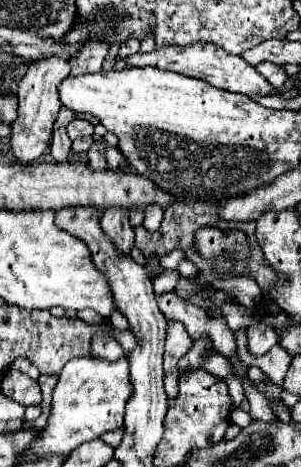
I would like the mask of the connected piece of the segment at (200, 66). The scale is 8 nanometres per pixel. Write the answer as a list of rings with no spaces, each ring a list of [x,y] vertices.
[[[196,44],[196,46],[188,46],[188,48],[178,48],[178,46],[166,46],[160,48],[156,52],[150,54],[134,54],[128,60],[128,66],[156,66],[156,68],[166,68],[178,74],[186,74],[186,76],[194,76],[194,78],[202,78],[206,82],[210,82],[212,86],[230,90],[230,92],[240,92],[246,96],[252,94],[260,94],[260,96],[274,96],[280,94],[262,74],[256,72],[256,68],[252,64],[248,64],[242,56],[234,56],[234,54],[226,54],[224,50],[220,50],[218,46],[208,46],[208,44]]]

